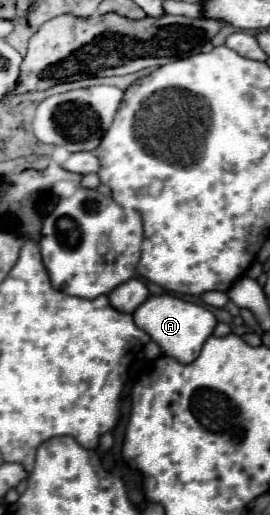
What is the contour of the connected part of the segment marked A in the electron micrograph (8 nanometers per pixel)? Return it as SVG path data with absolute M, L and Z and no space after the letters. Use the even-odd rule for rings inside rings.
M160 294L160 296L148 296L146 302L142 302L134 310L134 322L140 326L160 348L162 354L176 358L182 364L190 364L196 360L196 356L202 350L204 340L212 334L216 326L216 316L206 310L204 306L198 306L194 302L186 302L182 298L174 298L170 294Z

